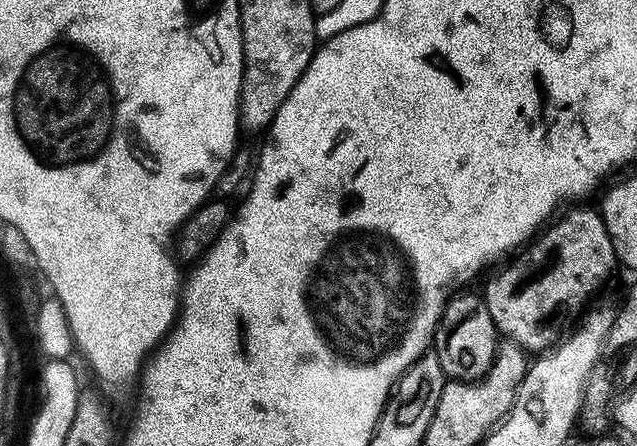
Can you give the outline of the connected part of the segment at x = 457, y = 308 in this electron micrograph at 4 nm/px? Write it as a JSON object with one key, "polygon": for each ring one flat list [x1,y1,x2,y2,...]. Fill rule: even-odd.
{"polygon":[[467,291,452,295,445,303,434,334,433,353,442,365,445,376,454,381,476,381,482,378,489,371,499,345,497,328,487,311,484,297]]}

